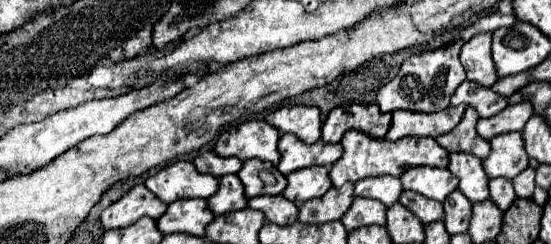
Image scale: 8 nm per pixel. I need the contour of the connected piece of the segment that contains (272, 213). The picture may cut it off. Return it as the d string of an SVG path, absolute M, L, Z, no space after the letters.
M255 196L249 198L249 208L253 210L261 210L265 214L265 218L273 224L279 226L287 226L293 224L297 220L297 206L293 202L289 202L287 198L279 196Z

